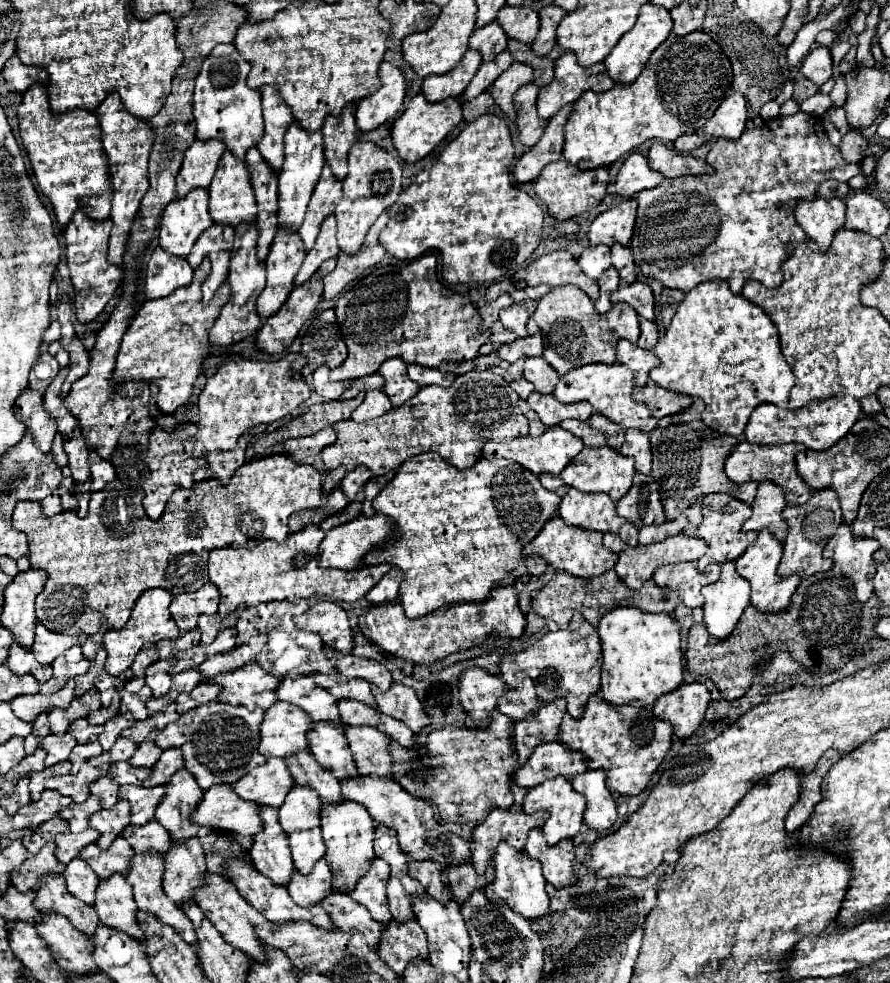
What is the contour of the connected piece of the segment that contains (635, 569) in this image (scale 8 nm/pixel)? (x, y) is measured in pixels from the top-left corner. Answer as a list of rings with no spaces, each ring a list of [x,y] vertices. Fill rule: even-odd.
[[[605,534],[605,536],[603,536],[603,542],[605,542],[605,546],[607,546],[609,550],[613,550],[613,552],[619,556],[619,560],[617,560],[617,564],[615,564],[615,572],[617,572],[619,578],[621,578],[629,588],[633,588],[633,590],[639,590],[639,588],[643,586],[643,582],[651,580],[653,572],[655,572],[659,566],[663,566],[663,564],[679,564],[679,562],[693,562],[693,560],[699,560],[699,558],[705,554],[705,550],[707,550],[705,540],[701,540],[701,538],[689,538],[689,536],[685,536],[685,534],[667,538],[667,540],[659,542],[659,544],[635,546],[635,548],[623,544],[621,538],[617,538],[615,534]]]

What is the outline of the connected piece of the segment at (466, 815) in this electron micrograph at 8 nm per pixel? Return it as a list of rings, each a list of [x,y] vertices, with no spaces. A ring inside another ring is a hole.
[[[493,714],[491,724],[485,730],[455,726],[433,730],[427,746],[421,748],[403,748],[391,740],[389,750],[395,762],[393,780],[405,786],[409,794],[435,804],[443,822],[483,822],[489,808],[511,808],[515,804],[511,778],[521,766],[517,762],[517,754],[513,754],[511,738],[513,722],[509,732],[509,718],[503,714]]]

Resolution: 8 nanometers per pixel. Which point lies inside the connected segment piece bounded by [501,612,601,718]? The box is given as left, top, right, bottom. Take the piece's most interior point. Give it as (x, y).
(566, 664)

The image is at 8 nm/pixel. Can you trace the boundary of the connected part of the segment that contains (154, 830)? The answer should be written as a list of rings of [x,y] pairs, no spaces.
[[[153,820],[145,826],[127,826],[123,838],[133,846],[135,852],[157,850],[157,854],[165,854],[165,850],[169,850],[171,836],[157,820]]]

